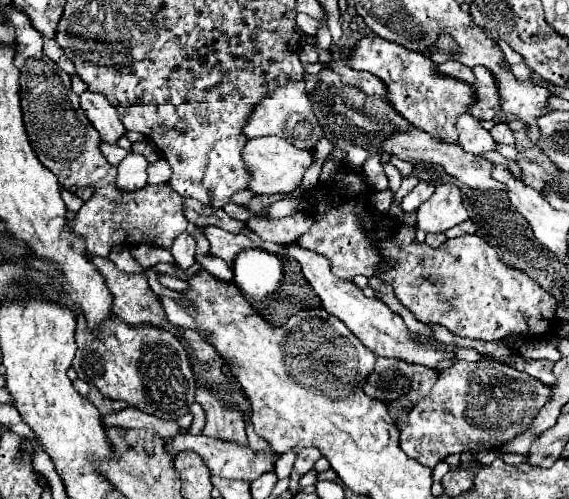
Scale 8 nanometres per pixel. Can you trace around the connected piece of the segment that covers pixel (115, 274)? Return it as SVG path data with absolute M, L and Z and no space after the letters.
M89 256L89 258L91 262L95 262L99 274L103 274L105 286L111 290L111 296L115 298L111 312L117 318L121 318L131 326L141 322L159 326L159 322L165 320L165 310L159 306L143 274L125 274L117 270L115 264L107 258L99 256Z

